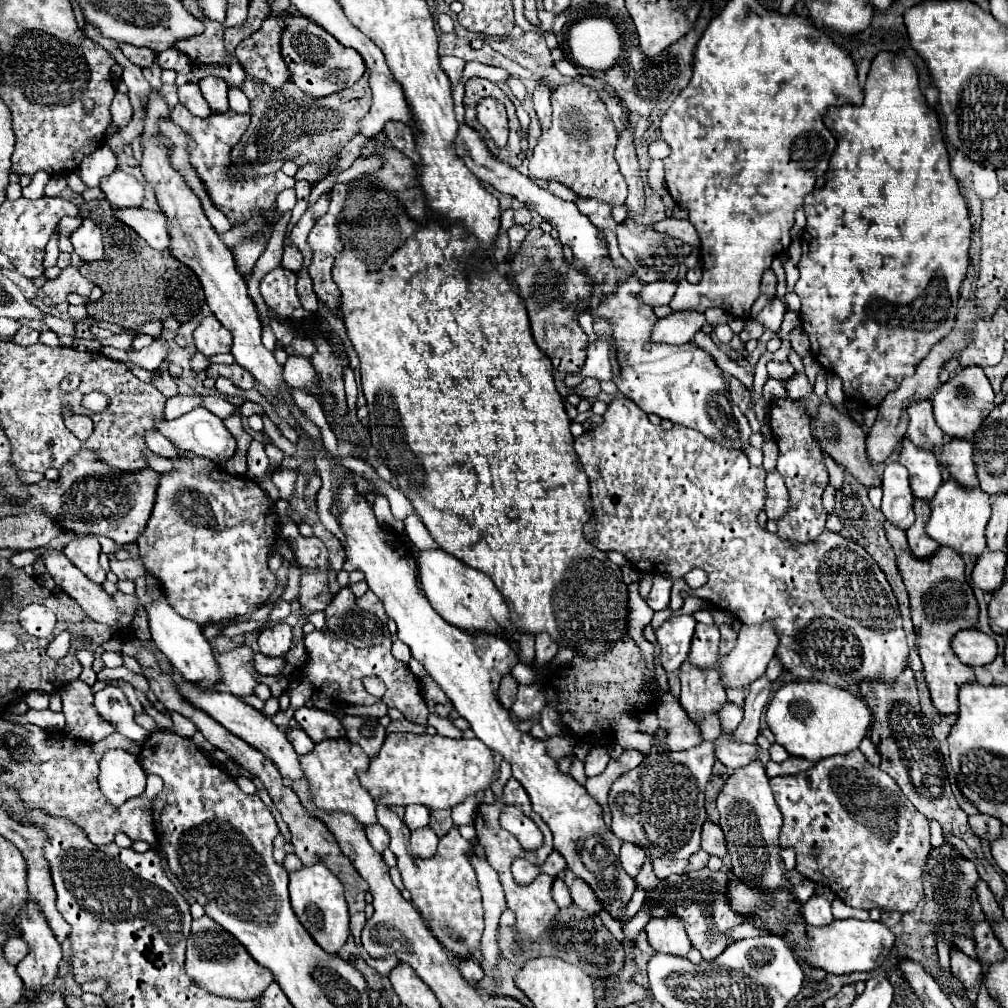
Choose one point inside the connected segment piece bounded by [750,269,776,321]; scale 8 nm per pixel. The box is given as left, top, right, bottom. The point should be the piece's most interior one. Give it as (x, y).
(768, 288)

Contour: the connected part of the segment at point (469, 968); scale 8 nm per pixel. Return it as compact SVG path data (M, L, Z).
M458 959L458 961L454 961L454 965L460 969L462 977L464 977L466 981L474 983L474 985L480 985L480 981L484 979L482 969L480 969L480 967L478 967L478 963L476 963L476 961L472 961L472 959Z

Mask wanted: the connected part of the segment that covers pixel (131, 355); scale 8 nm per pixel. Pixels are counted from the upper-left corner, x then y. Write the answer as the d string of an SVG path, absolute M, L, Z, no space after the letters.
M156 337L150 347L140 349L140 351L124 351L124 349L114 349L114 347L102 347L100 353L104 357L116 359L116 361L132 361L148 371L154 371L166 357L168 357L168 341L164 337Z

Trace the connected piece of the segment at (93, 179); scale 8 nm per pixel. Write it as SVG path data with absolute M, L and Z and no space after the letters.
M98 147L94 149L94 153L86 155L84 161L80 163L80 179L88 185L88 187L98 187L100 179L104 175L110 175L118 169L118 161L114 151L110 151L108 147Z

